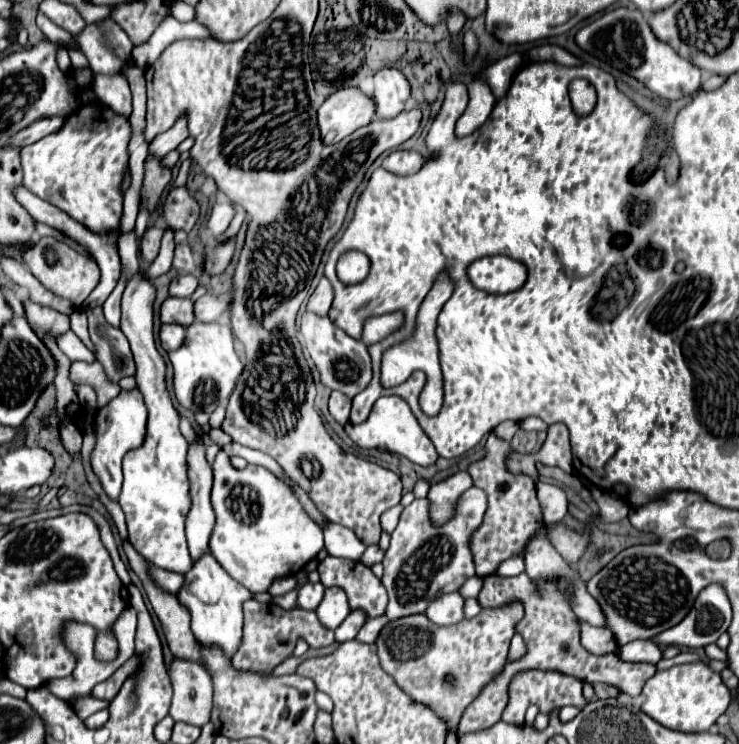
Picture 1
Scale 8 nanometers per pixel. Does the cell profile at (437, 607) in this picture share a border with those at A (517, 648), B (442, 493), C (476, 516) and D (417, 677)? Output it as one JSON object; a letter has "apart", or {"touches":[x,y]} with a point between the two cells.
{"A":"apart","B":"apart","C":{"touches":[438,596]},"D":{"touches":[439,625]}}

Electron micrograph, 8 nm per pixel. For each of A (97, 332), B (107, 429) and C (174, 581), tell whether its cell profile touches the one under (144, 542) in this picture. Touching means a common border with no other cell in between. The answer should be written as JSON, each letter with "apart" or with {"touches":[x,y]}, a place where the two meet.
{"A":{"touches":[130,349]},"B":{"touches":[136,448]},"C":{"touches":[162,568]}}

